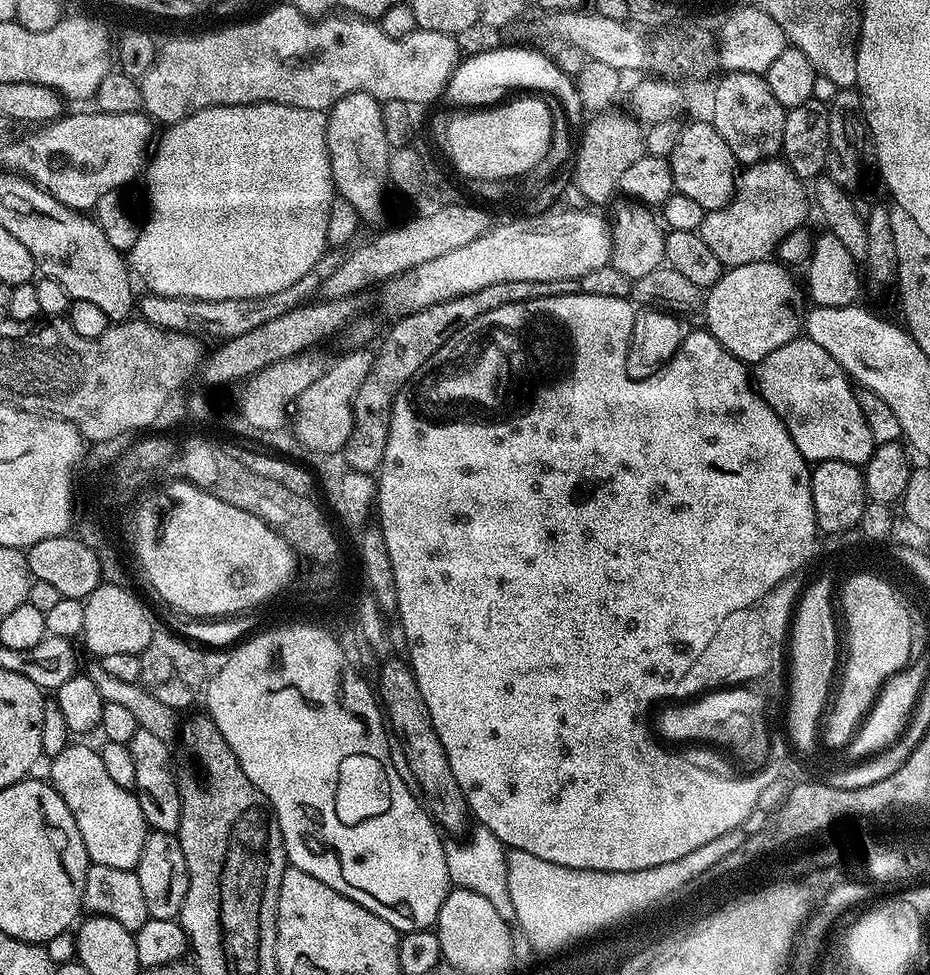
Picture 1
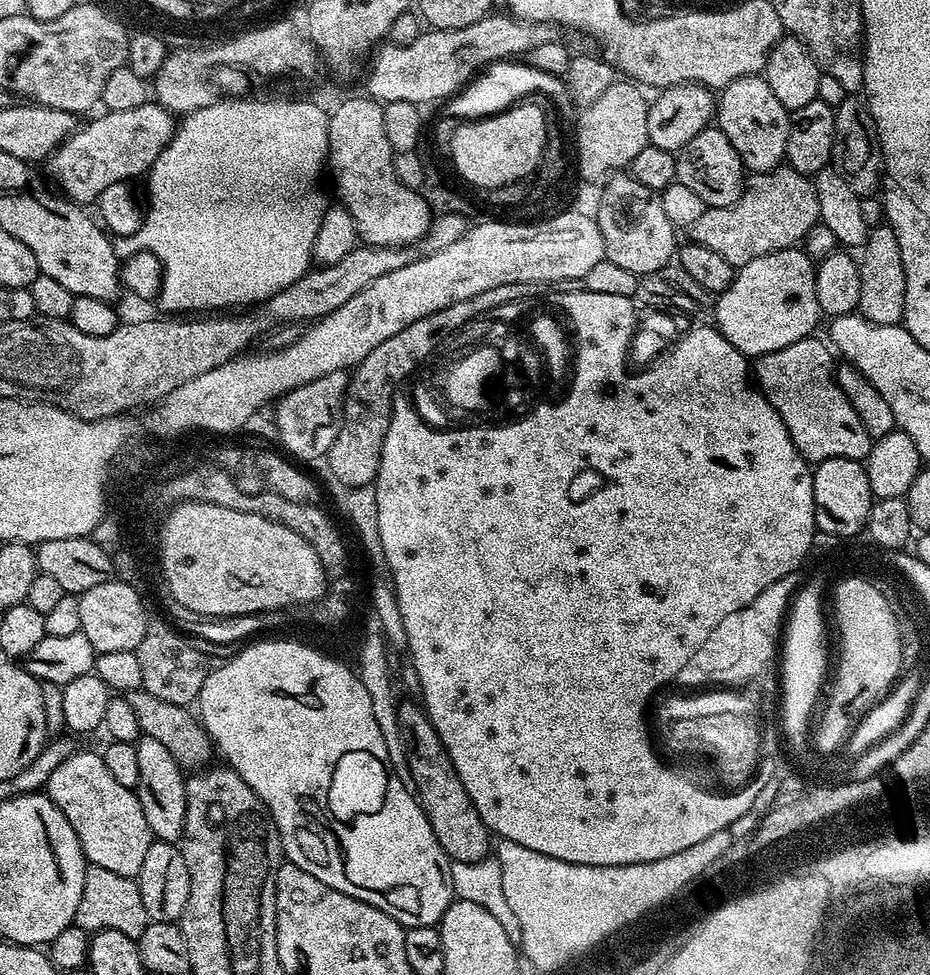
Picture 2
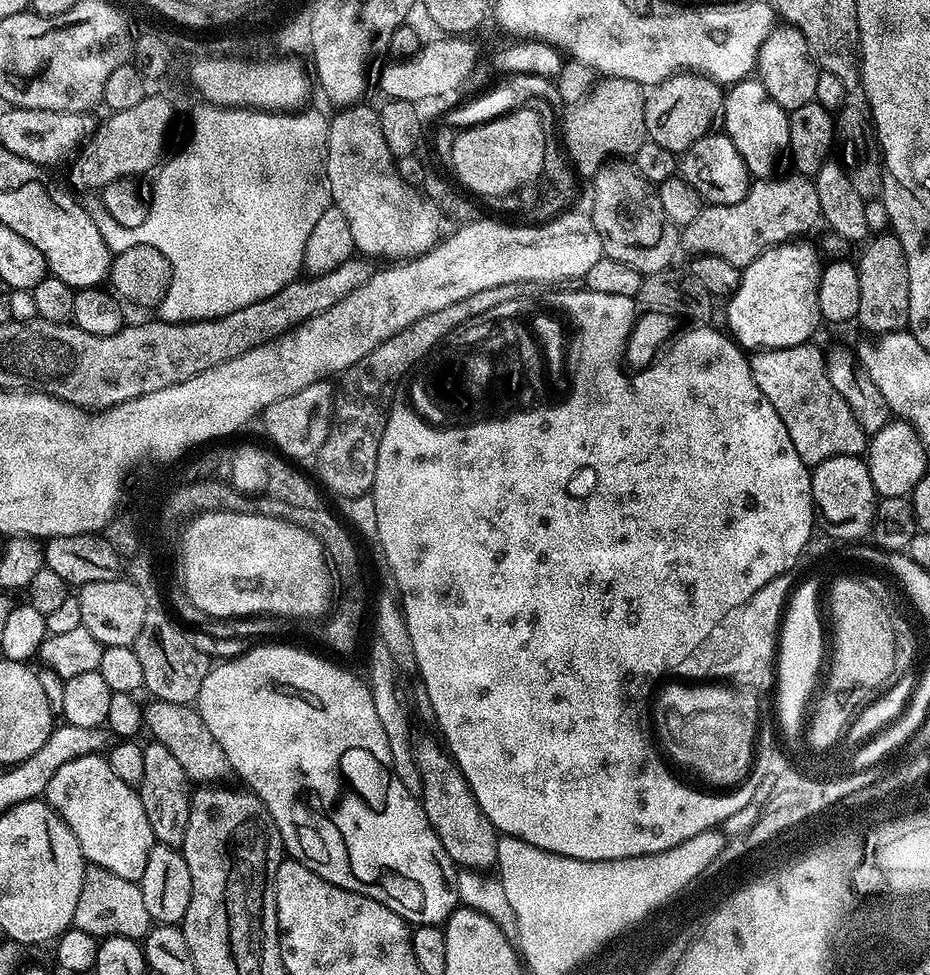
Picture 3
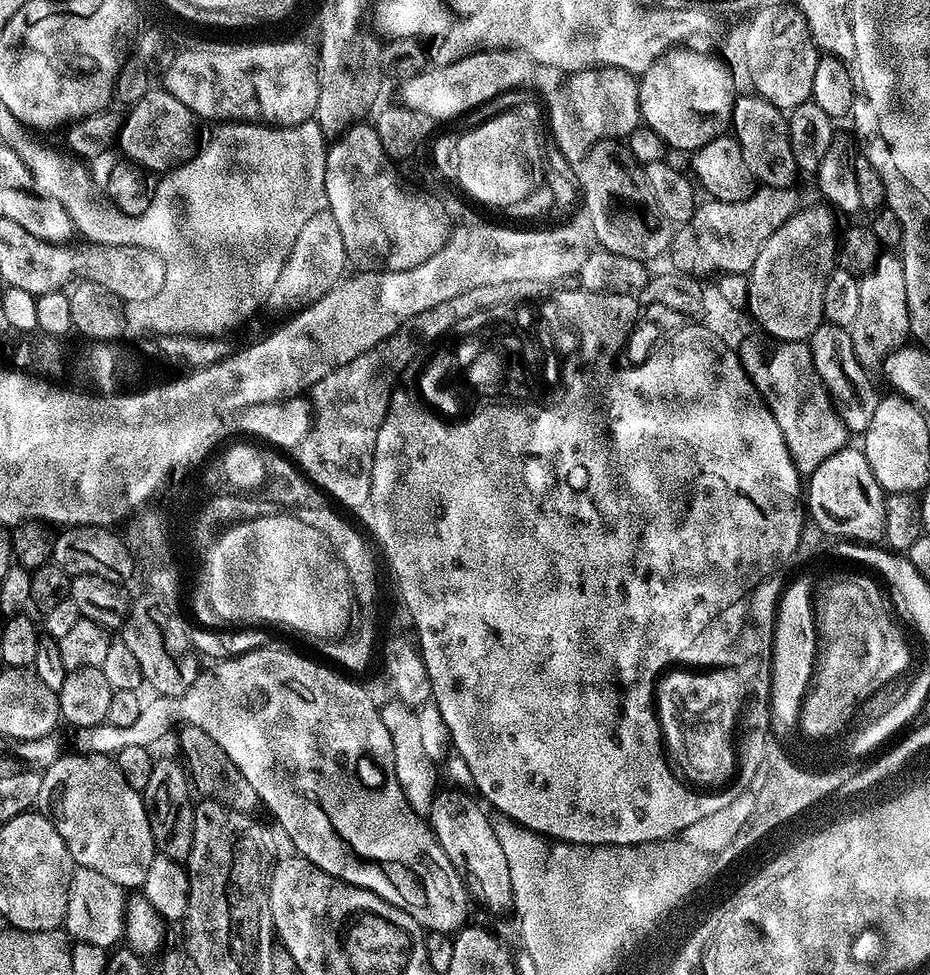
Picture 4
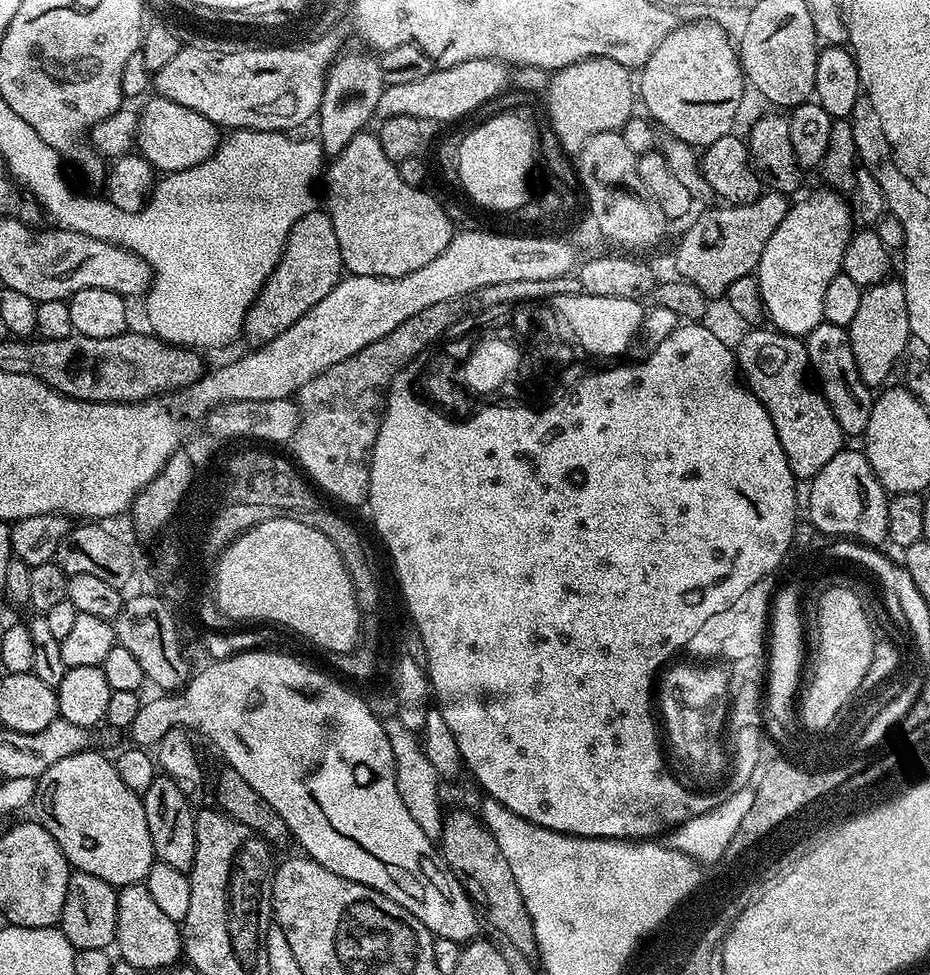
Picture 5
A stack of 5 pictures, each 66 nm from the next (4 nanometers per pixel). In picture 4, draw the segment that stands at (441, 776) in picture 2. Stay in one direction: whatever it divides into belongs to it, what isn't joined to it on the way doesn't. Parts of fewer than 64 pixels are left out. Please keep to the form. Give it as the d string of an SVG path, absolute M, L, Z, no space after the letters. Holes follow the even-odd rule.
M441 787L432 797L432 804L428 807L428 825L442 850L446 850L446 858L450 858L456 873L464 879L469 897L475 903L477 900L488 908L511 909L512 887L509 867L506 866L506 854L498 842L498 834L494 834L493 817L487 816L484 813L485 805L475 795L472 796L467 796L456 788Z

